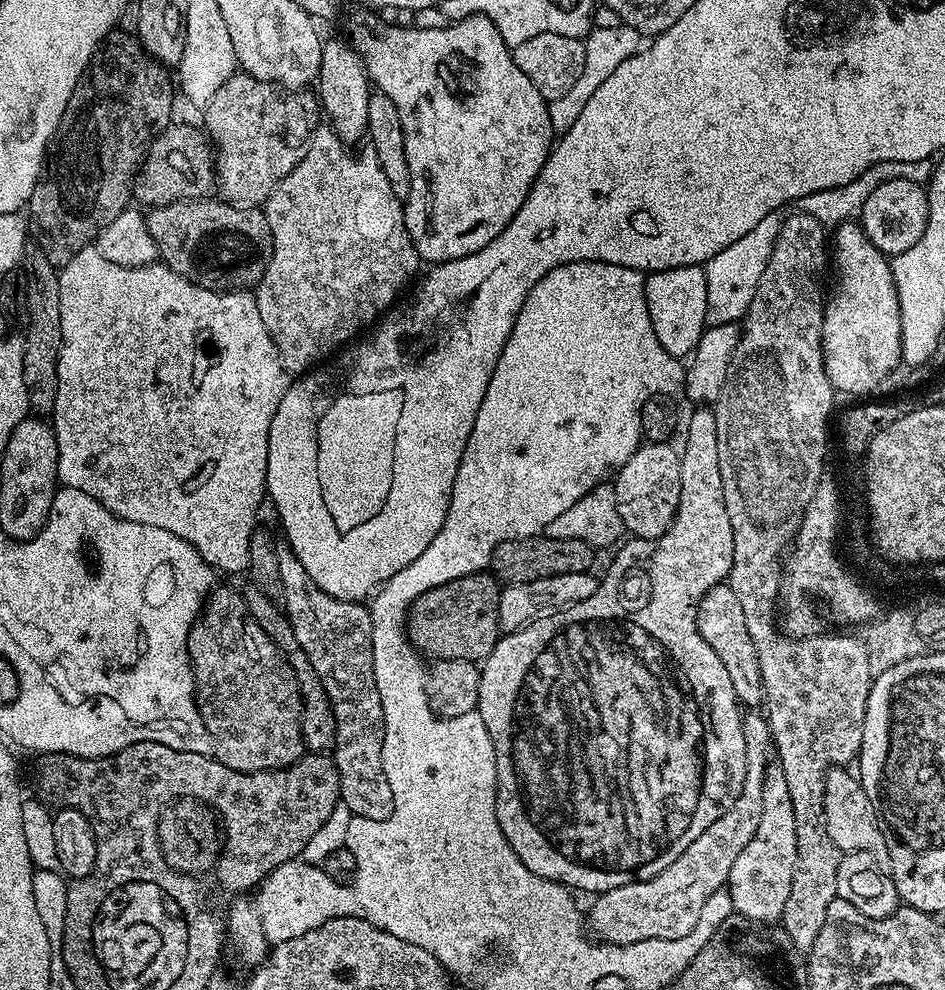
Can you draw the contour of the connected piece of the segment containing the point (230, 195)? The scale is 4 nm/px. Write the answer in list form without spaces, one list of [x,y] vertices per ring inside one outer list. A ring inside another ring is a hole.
[[[240,70],[231,76],[222,86],[218,86],[218,94],[203,105],[204,121],[202,127],[208,134],[215,148],[216,179],[218,192],[229,204],[241,206],[260,206],[269,194],[302,162],[312,137],[312,131],[321,123],[322,109],[317,93],[312,90],[281,90],[277,85],[268,84]]]

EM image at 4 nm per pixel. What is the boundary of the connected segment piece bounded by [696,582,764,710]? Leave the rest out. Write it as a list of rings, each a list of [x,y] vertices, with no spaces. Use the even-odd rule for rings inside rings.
[[[727,582],[715,584],[702,597],[700,605],[696,607],[696,621],[702,638],[706,638],[706,643],[710,646],[710,650],[714,650],[714,654],[718,654],[718,659],[722,662],[722,666],[726,666],[726,671],[730,674],[730,682],[734,682],[734,694],[737,701],[745,709],[759,709],[764,704],[764,683],[760,673],[760,656],[756,652],[756,643],[750,638],[750,630],[746,630],[746,614],[742,614],[742,605],[738,603],[738,598],[734,595],[731,584]]]

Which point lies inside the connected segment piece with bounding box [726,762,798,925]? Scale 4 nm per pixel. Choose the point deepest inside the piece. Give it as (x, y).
(760, 881)

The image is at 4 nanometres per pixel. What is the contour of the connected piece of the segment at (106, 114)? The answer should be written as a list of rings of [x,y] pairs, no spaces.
[[[113,35],[90,58],[82,78],[74,86],[74,94],[70,94],[62,122],[58,122],[58,130],[48,146],[40,172],[40,188],[34,186],[34,194],[26,205],[31,235],[37,235],[43,241],[47,253],[44,260],[49,265],[62,266],[70,262],[76,249],[100,224],[110,226],[110,222],[129,207],[133,199],[132,182],[141,159],[148,153],[155,136],[174,120],[172,88],[167,84],[168,76],[164,72],[167,72],[165,65],[151,59],[139,39],[131,35]]]

